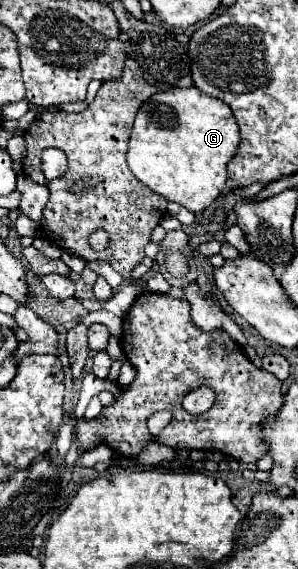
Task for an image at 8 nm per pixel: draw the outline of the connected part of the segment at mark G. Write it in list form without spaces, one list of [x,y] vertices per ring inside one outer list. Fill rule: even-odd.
[[[174,87],[168,91],[154,93],[148,101],[144,101],[144,105],[140,105],[132,125],[132,135],[128,139],[126,163],[134,177],[138,177],[144,185],[148,185],[152,191],[160,193],[168,201],[180,203],[190,211],[204,211],[222,193],[224,183],[228,179],[226,163],[236,153],[238,143],[238,125],[232,115],[232,109],[224,101],[204,95],[196,87]]]

